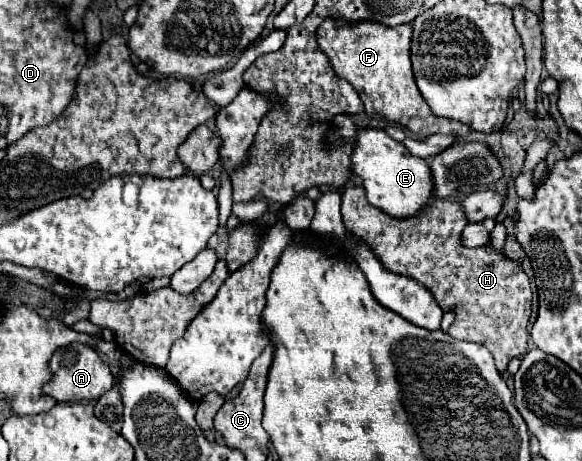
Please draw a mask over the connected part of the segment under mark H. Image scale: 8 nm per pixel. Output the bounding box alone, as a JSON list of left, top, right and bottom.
[341,185,533,373]

